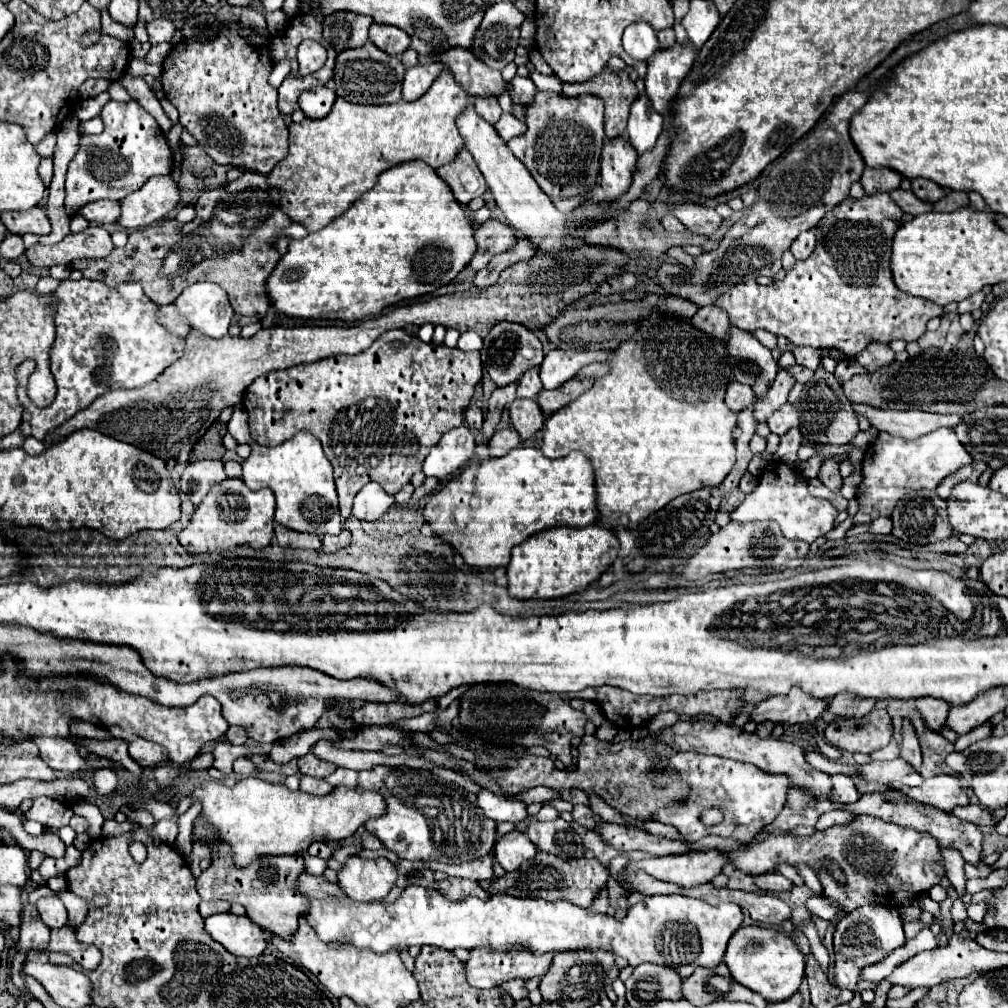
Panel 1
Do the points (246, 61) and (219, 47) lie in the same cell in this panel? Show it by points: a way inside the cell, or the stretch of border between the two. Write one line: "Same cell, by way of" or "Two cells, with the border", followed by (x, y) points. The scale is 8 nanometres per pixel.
Same cell, by way of (239, 61), (222, 55)

